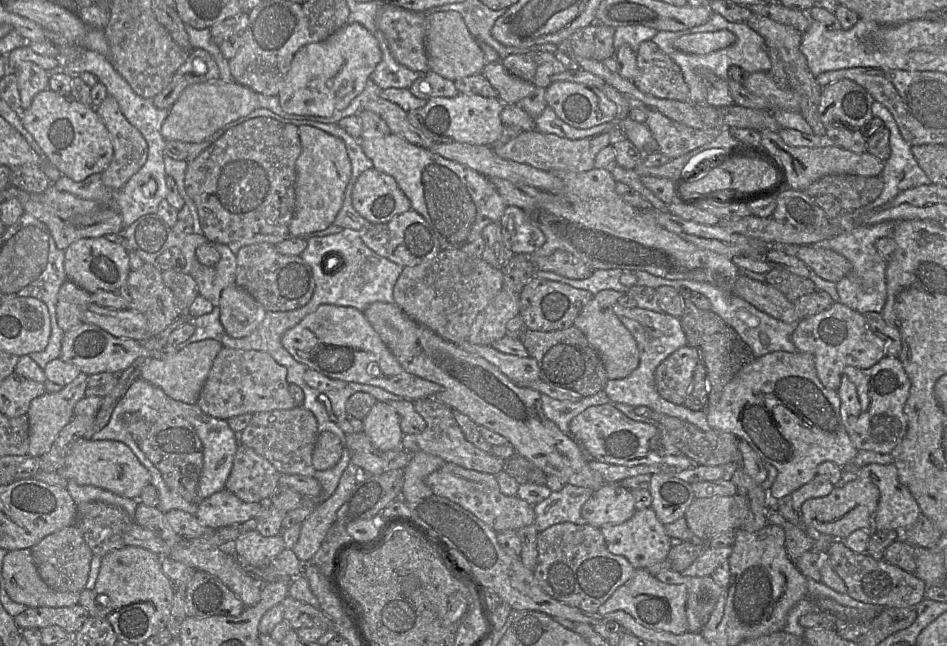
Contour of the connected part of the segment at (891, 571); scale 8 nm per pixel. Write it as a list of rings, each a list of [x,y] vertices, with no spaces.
[[[835,539],[825,552],[825,558],[844,581],[847,594],[855,600],[882,607],[915,607],[925,598],[927,585],[914,573],[884,559],[876,560],[867,553],[856,553],[843,540]]]

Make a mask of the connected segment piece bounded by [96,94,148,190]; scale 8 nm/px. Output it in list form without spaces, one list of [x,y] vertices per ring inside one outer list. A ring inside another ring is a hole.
[[[107,95],[96,108],[96,112],[109,131],[114,149],[114,155],[109,166],[101,173],[103,184],[112,189],[120,189],[145,164],[148,155],[148,145],[141,134],[123,115],[117,101]]]

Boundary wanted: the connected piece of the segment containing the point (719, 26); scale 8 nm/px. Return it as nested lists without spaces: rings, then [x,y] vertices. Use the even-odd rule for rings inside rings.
[[[713,13],[706,23],[686,30],[677,32],[658,31],[652,41],[681,68],[684,80],[689,87],[689,102],[694,106],[706,104],[707,100],[707,89],[700,78],[700,71],[711,70],[721,79],[728,80],[728,71],[732,66],[739,66],[749,74],[754,72],[769,72],[771,69],[771,60],[763,37],[750,28],[746,22],[729,22],[717,13]],[[718,30],[729,30],[734,33],[736,35],[735,43],[718,51],[702,55],[683,53],[674,47],[675,41],[682,36]]]

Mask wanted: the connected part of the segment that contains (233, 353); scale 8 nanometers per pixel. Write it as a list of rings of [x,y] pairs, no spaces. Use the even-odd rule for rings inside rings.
[[[223,347],[213,361],[209,375],[201,390],[197,405],[205,414],[222,420],[227,420],[231,417],[246,413],[254,414],[273,410],[289,410],[297,405],[289,393],[289,383],[286,377],[287,369],[278,364],[266,352]]]

